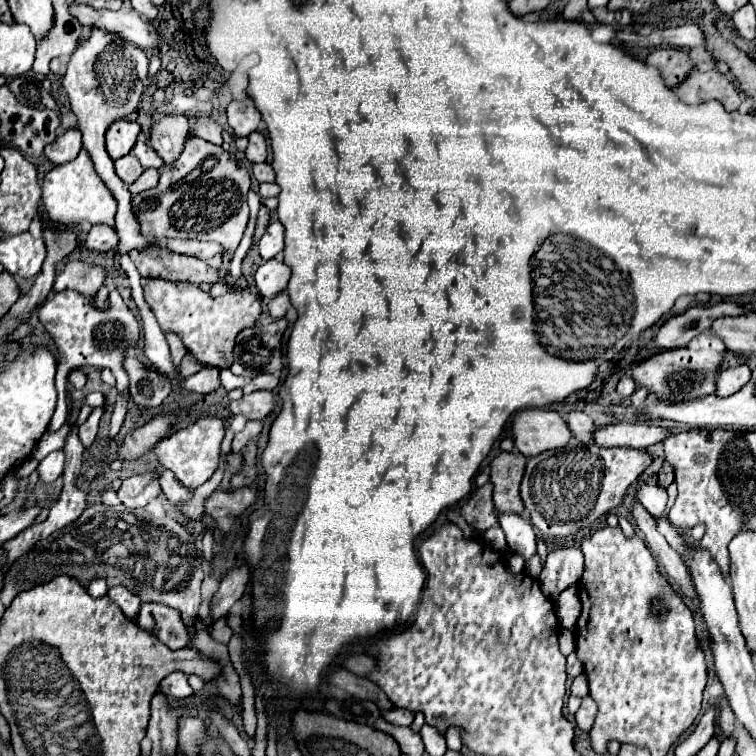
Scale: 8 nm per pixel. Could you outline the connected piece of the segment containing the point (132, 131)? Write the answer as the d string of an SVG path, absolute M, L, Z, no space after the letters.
M117 121L107 129L107 153L111 155L111 159L119 159L123 155L127 155L137 137L141 133L141 127L137 123L131 121Z

